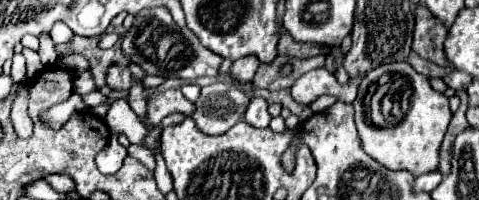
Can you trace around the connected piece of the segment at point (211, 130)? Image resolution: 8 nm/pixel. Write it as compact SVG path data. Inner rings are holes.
M214 82L200 90L194 106L196 110L190 118L198 130L208 136L220 136L244 118L248 96L228 82Z

